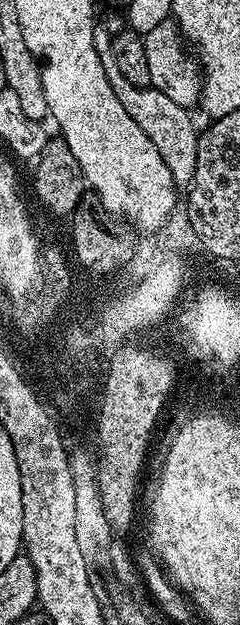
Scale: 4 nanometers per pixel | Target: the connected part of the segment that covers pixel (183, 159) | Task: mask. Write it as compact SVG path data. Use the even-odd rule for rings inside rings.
M98 25L94 28L94 44L96 53L100 57L100 65L104 65L104 73L108 77L108 85L112 85L112 93L116 93L116 98L120 105L124 105L124 110L128 112L128 117L144 129L148 141L160 149L160 157L164 157L164 165L168 165L168 173L172 173L175 184L189 185L194 179L196 169L196 153L198 152L199 128L194 128L194 123L190 120L191 112L187 108L176 105L172 97L168 97L157 87L137 87L120 73L120 68L116 66L116 53L112 53L110 44L112 35L105 26Z

